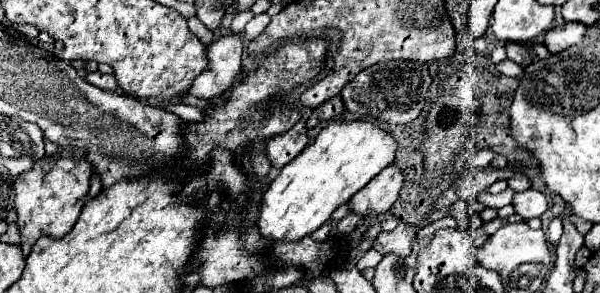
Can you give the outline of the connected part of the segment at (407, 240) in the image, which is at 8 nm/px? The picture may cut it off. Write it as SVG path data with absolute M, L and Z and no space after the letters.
M399 223L393 231L383 231L377 241L373 243L373 247L387 255L387 253L395 253L399 257L407 257L411 253L413 241L415 241L415 233L417 227L409 225L409 223Z

